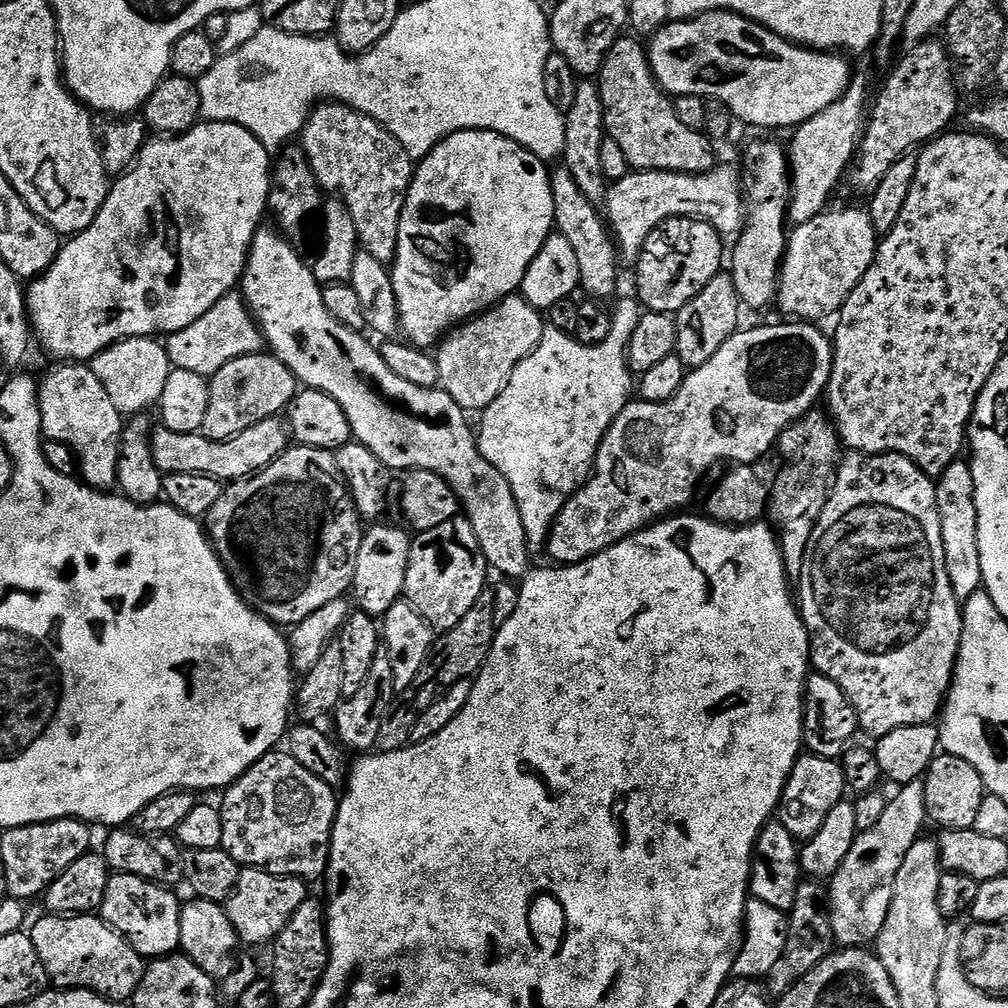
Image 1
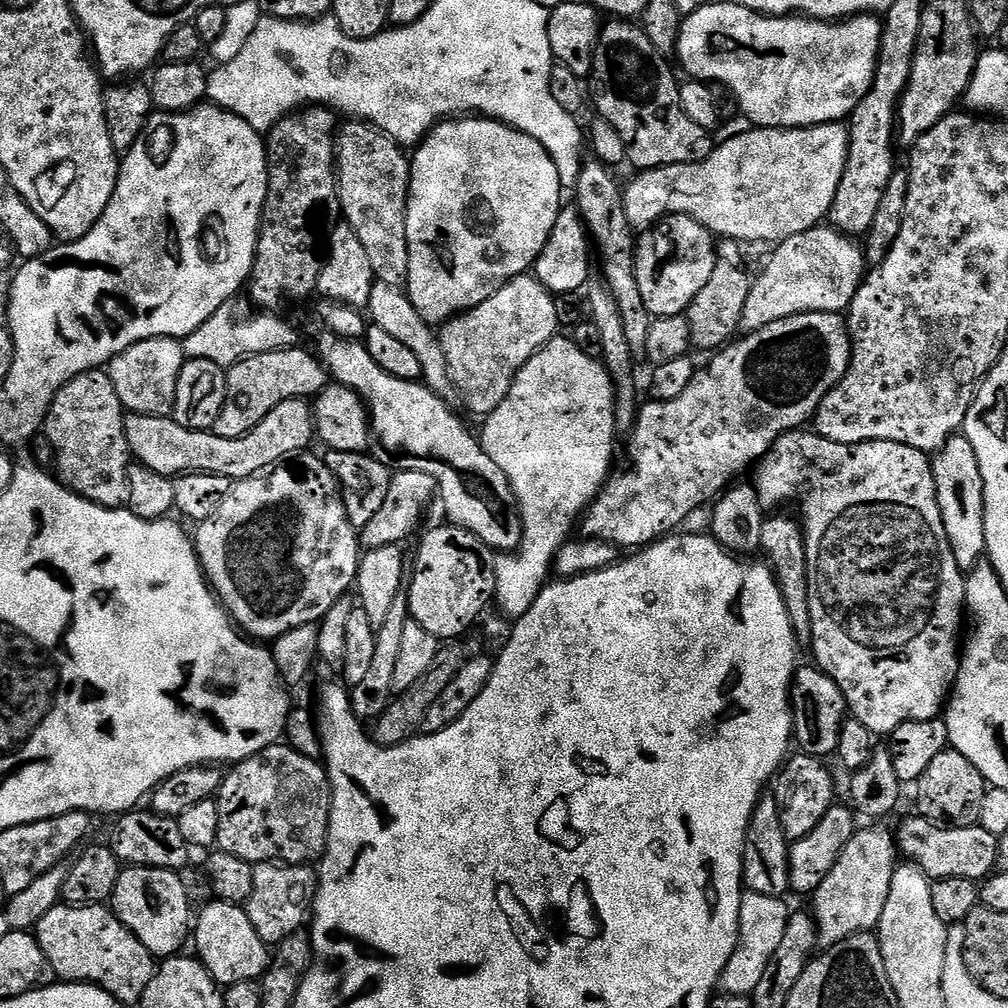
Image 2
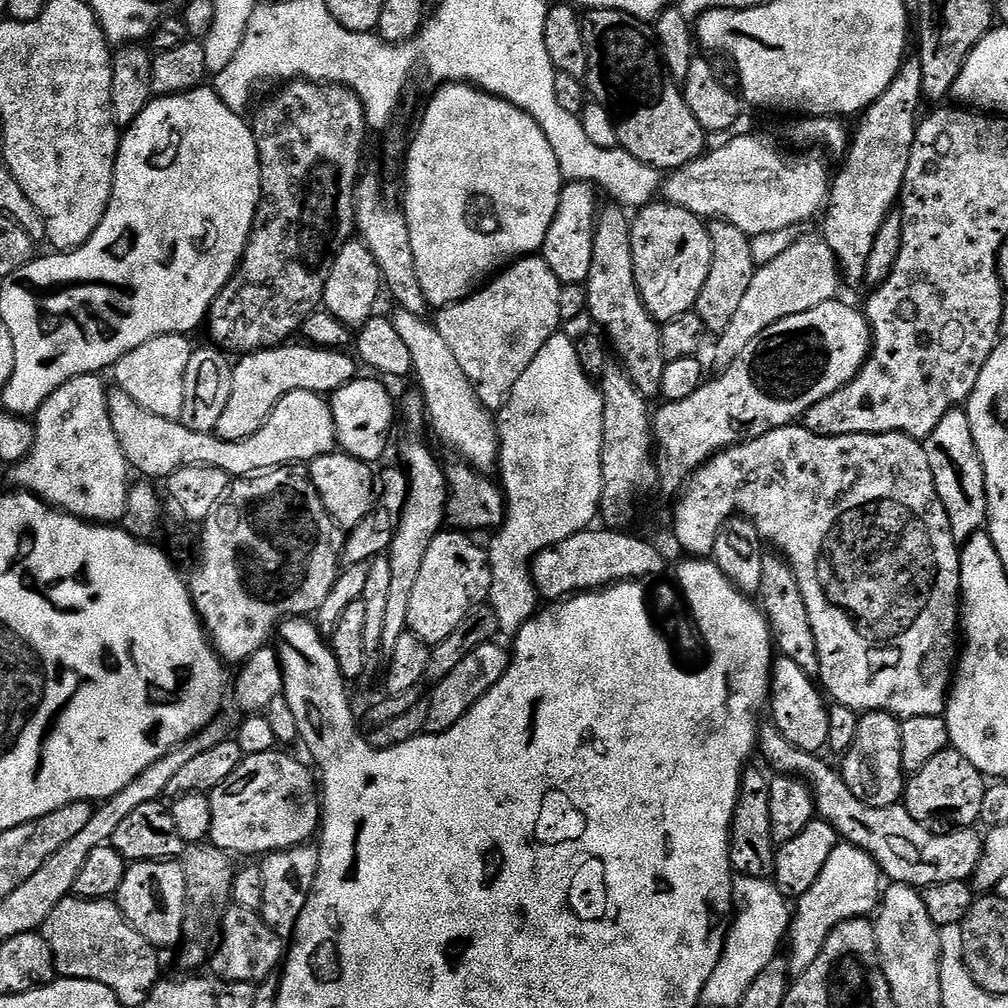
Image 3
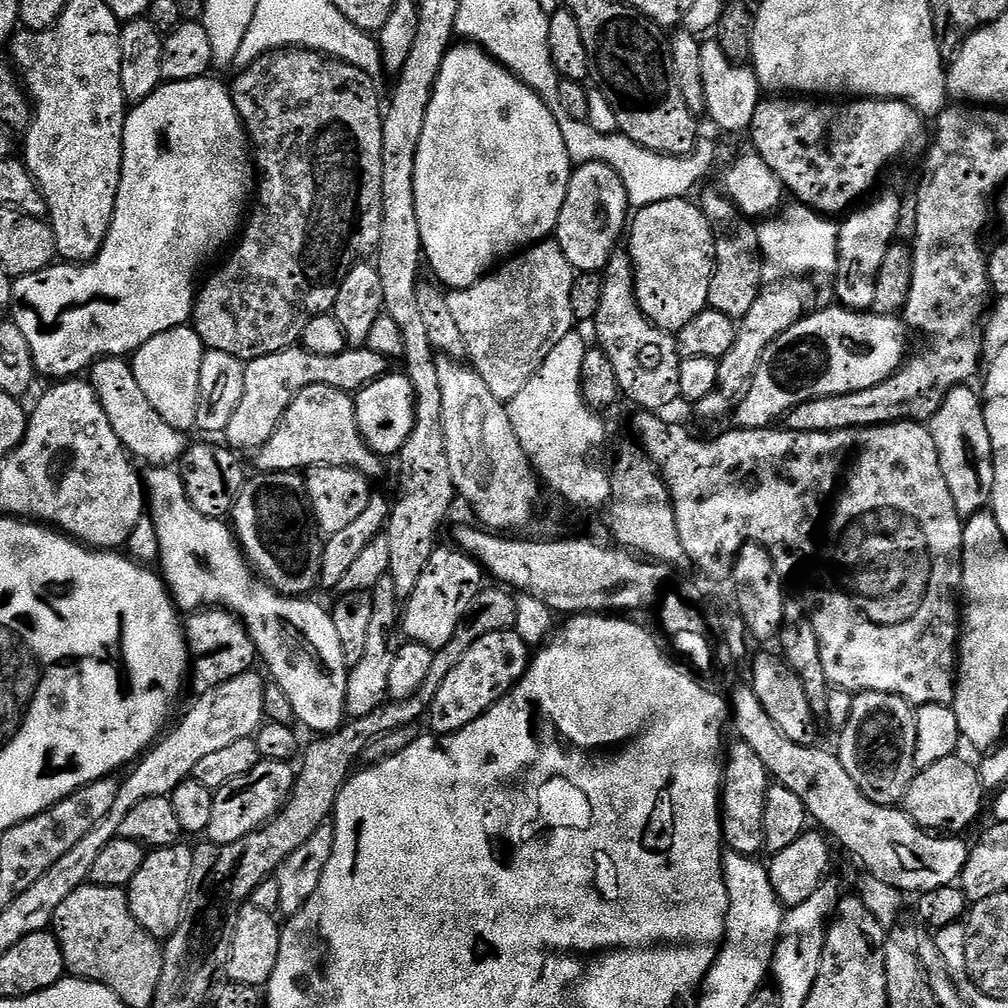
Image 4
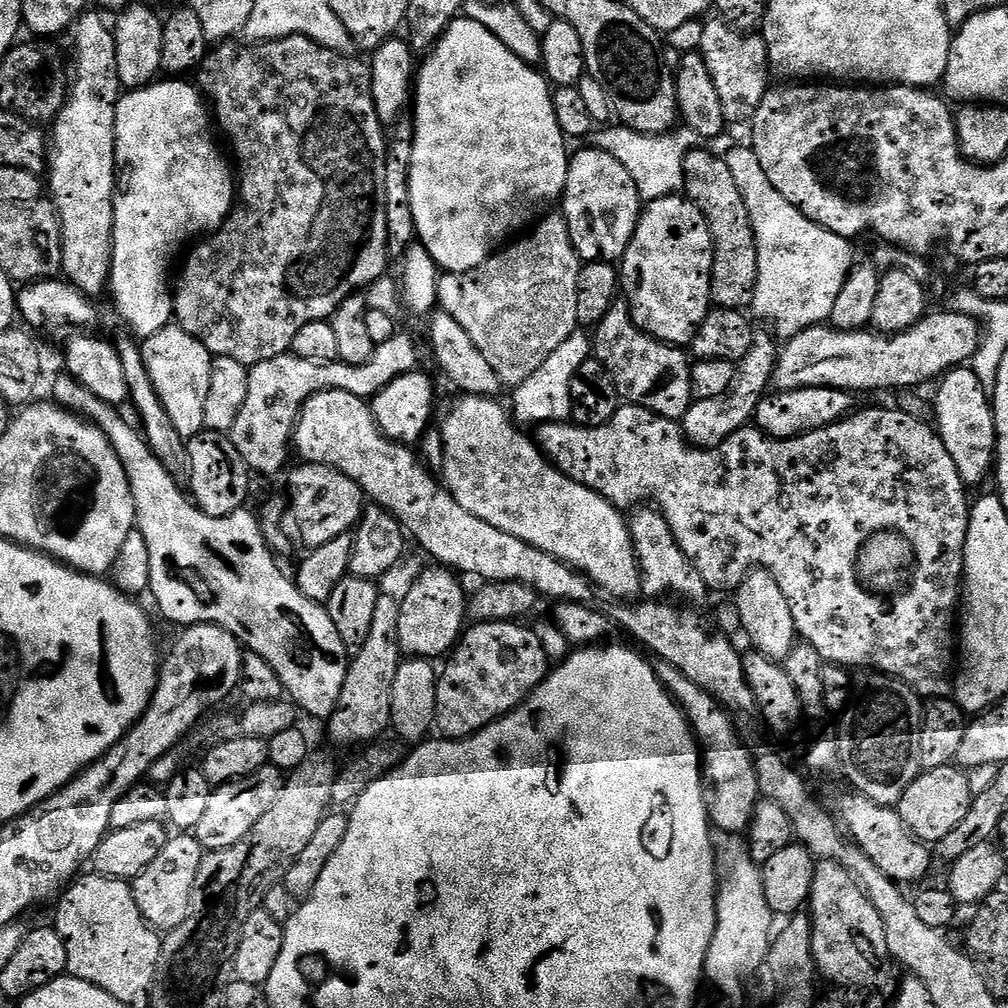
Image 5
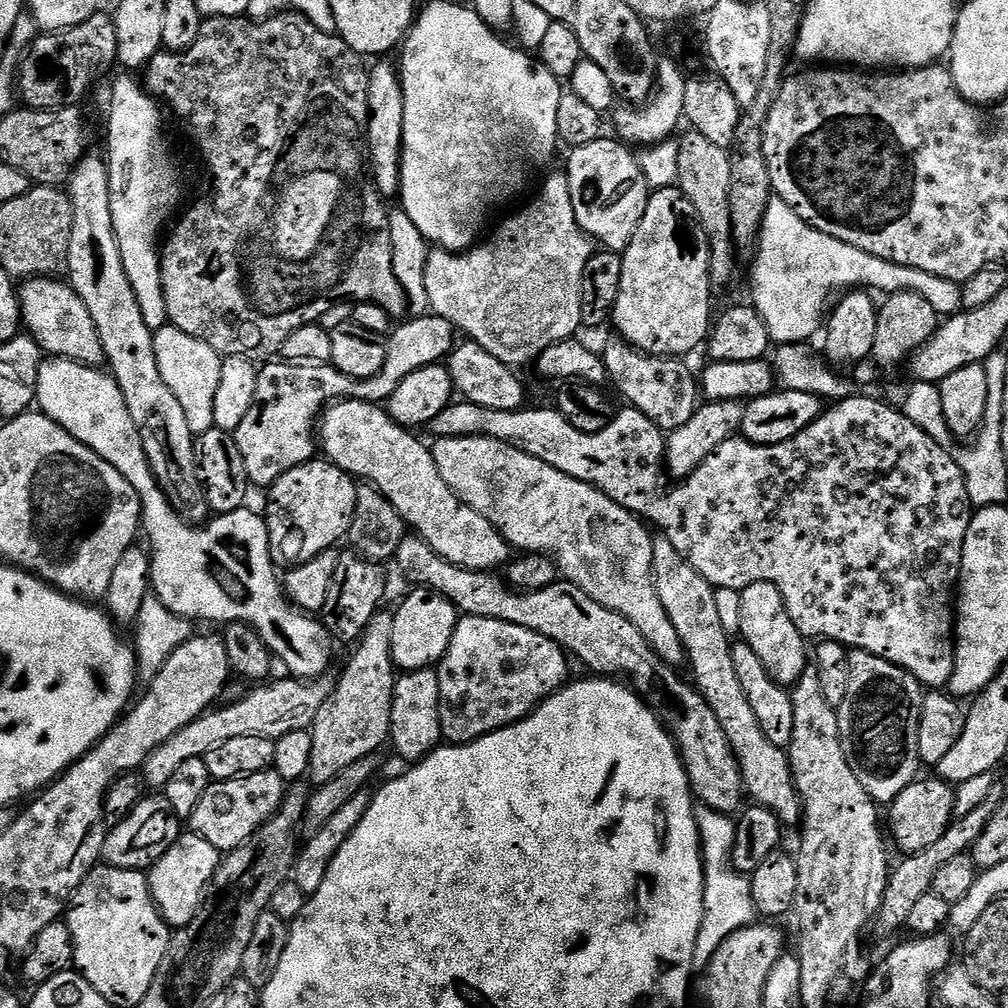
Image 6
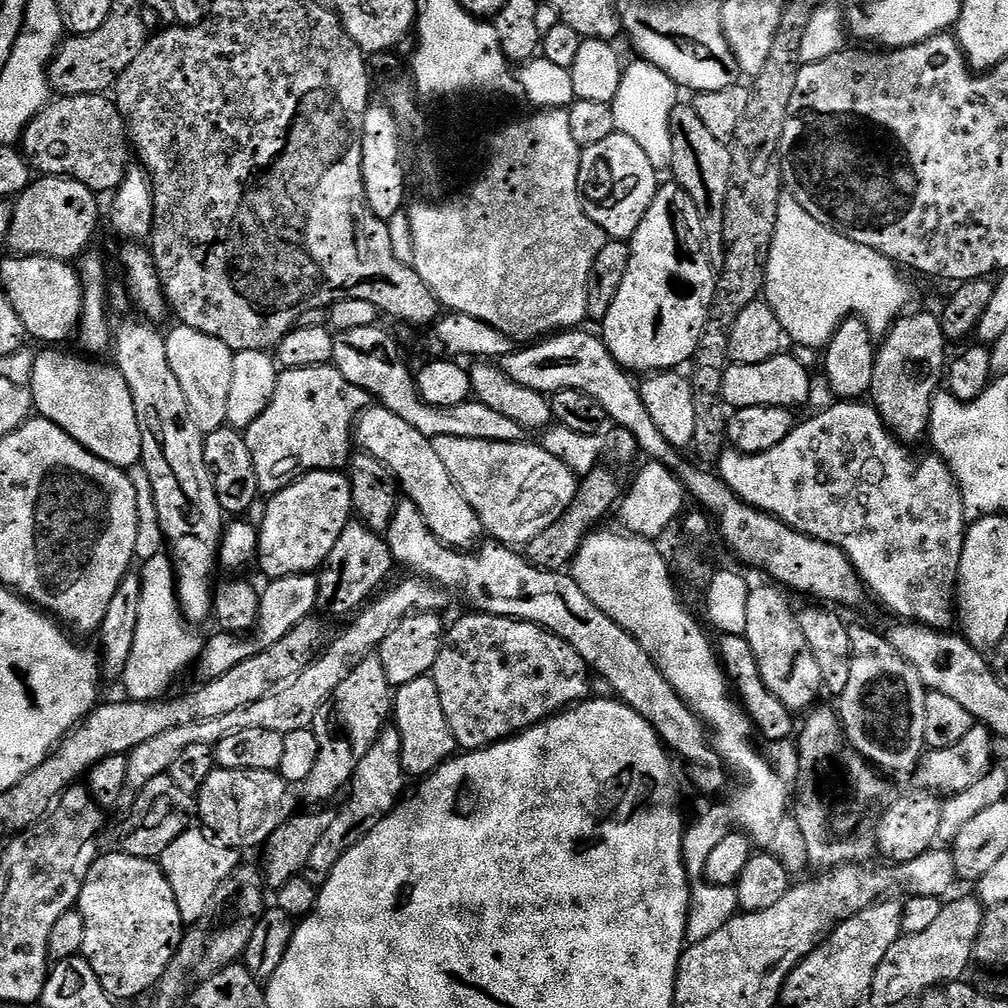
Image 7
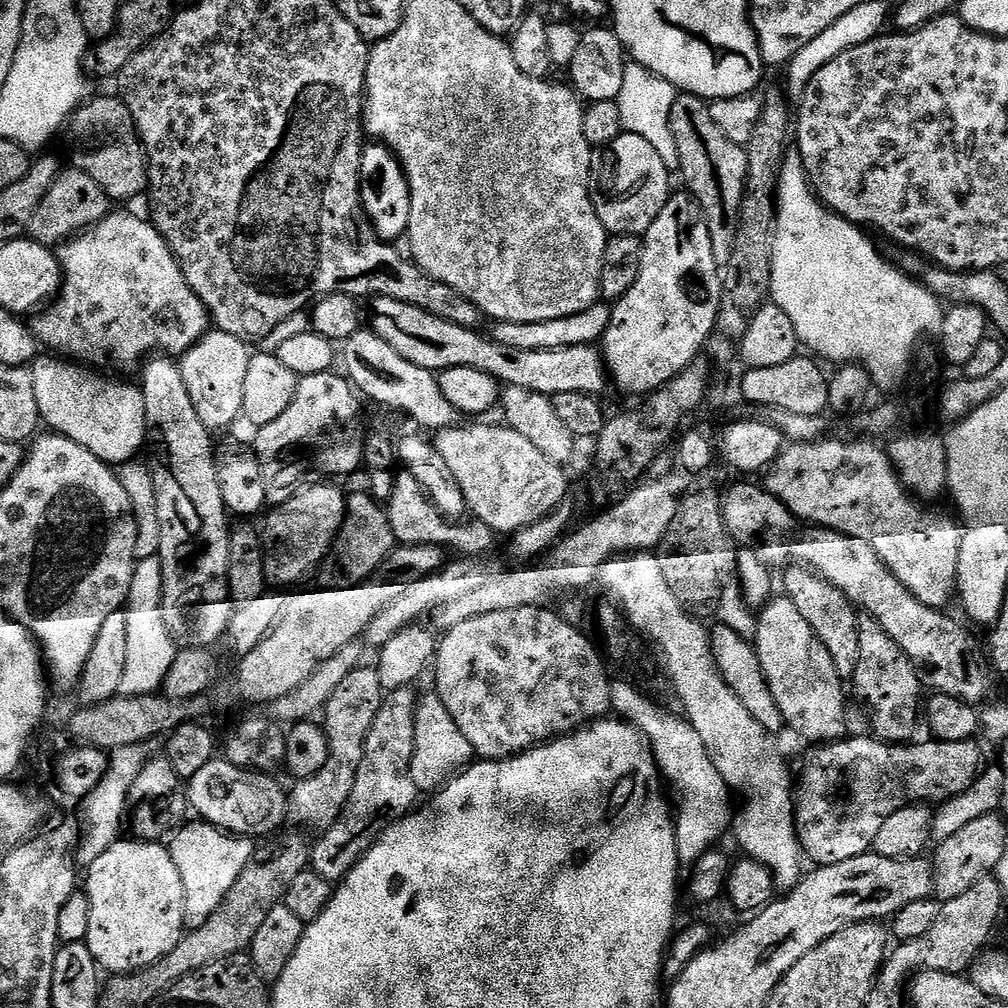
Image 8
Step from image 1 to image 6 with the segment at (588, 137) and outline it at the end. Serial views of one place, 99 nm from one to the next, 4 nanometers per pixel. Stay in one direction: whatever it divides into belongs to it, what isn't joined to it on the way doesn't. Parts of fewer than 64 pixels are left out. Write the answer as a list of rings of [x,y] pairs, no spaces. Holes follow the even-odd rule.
[[[615,338],[602,348],[604,368],[607,369],[611,383],[616,383],[627,403],[640,412],[645,412],[665,433],[672,432],[678,426],[686,426],[690,418],[694,418],[698,407],[698,380],[690,369],[684,365],[685,361],[671,356],[651,356],[648,352],[640,352],[629,346],[622,338]]]

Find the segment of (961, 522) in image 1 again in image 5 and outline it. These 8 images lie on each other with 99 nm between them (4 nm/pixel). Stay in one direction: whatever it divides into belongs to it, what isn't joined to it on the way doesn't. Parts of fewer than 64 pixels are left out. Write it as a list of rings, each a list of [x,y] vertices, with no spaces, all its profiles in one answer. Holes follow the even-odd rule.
[[[975,367],[952,368],[939,377],[940,389],[934,400],[934,427],[942,438],[942,446],[954,458],[958,474],[966,486],[989,479],[996,462],[996,414],[992,411],[989,389],[978,382]]]

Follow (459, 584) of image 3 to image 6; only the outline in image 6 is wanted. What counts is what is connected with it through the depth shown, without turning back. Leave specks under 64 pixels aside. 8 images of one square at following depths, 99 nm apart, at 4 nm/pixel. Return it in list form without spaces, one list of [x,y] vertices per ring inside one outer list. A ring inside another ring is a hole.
[[[413,587],[411,591],[412,593],[401,602],[400,609],[392,612],[394,631],[390,633],[390,650],[392,651],[392,661],[396,663],[396,667],[401,673],[423,668],[435,669],[450,646],[450,638],[454,634],[458,619],[456,608],[442,594],[432,592],[428,588]]]

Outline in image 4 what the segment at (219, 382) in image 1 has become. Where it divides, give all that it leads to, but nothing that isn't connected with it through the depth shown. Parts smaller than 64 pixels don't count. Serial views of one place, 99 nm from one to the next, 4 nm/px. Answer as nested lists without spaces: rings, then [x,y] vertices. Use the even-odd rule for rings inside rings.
[[[297,346],[282,350],[278,354],[266,354],[266,358],[254,358],[244,365],[246,387],[242,389],[242,402],[238,402],[238,410],[234,410],[234,415],[230,417],[230,426],[226,426],[226,430],[222,434],[223,439],[226,441],[227,447],[237,454],[245,454],[244,452],[255,454],[262,446],[266,446],[266,442],[270,442],[270,434],[274,434],[278,422],[282,422],[290,402],[302,390],[306,390],[306,386],[333,384],[335,388],[341,388],[343,392],[352,394],[363,388],[365,384],[385,375],[389,368],[389,360],[385,356],[374,354],[374,350],[370,350],[367,346],[352,348],[329,356],[310,354],[304,347]]]

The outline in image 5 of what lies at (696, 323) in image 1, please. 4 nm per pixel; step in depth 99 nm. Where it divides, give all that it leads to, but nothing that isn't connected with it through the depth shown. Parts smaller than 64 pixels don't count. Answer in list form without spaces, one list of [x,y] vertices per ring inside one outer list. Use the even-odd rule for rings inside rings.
[[[697,146],[690,154],[686,154],[683,191],[706,218],[712,235],[712,304],[717,308],[744,310],[751,305],[755,283],[758,282],[758,246],[754,228],[746,202],[734,182],[734,174],[730,174],[727,159],[723,155],[715,156],[704,148],[707,147]]]

